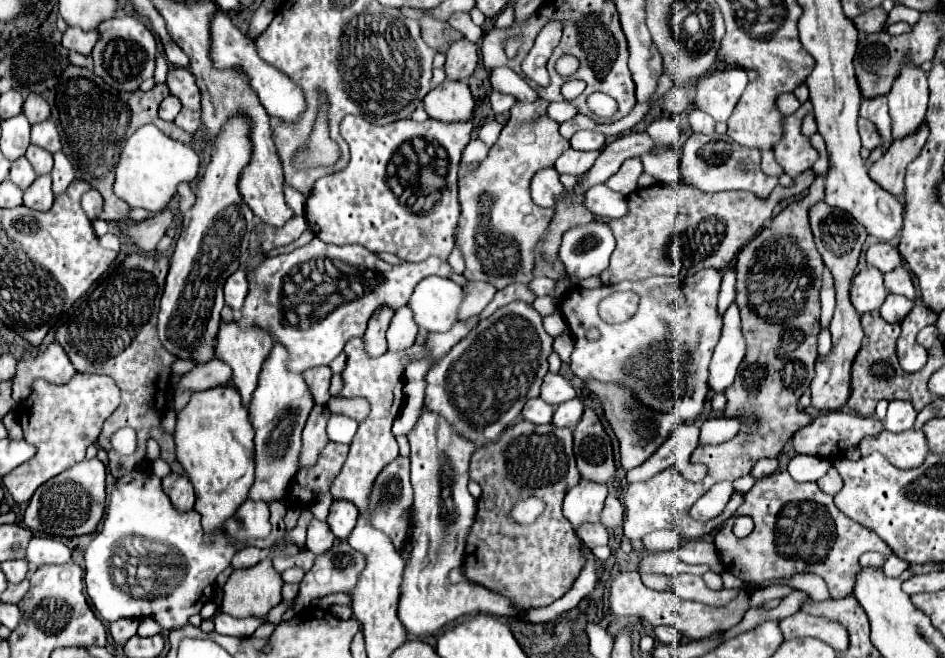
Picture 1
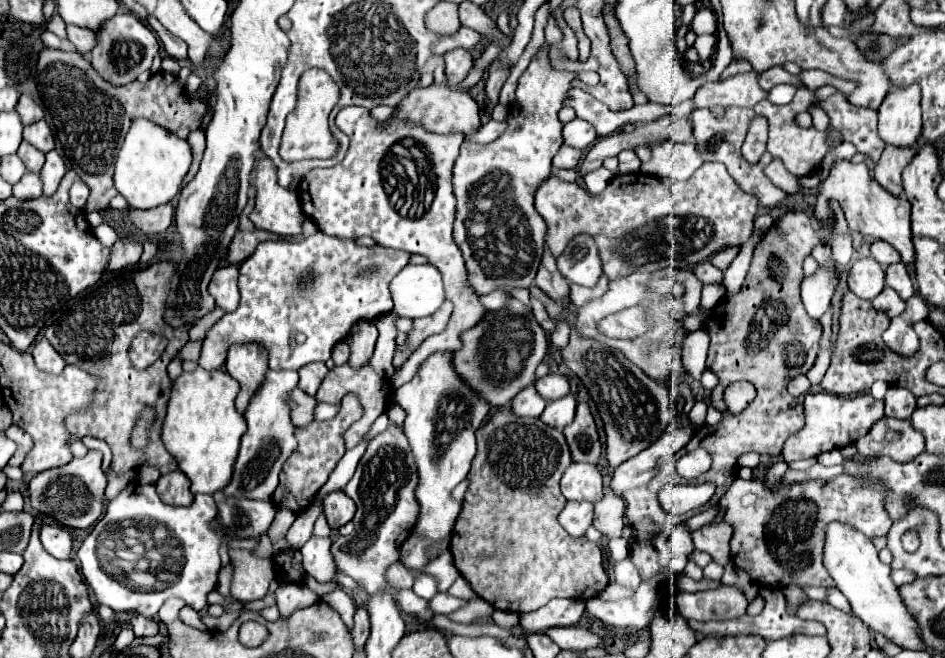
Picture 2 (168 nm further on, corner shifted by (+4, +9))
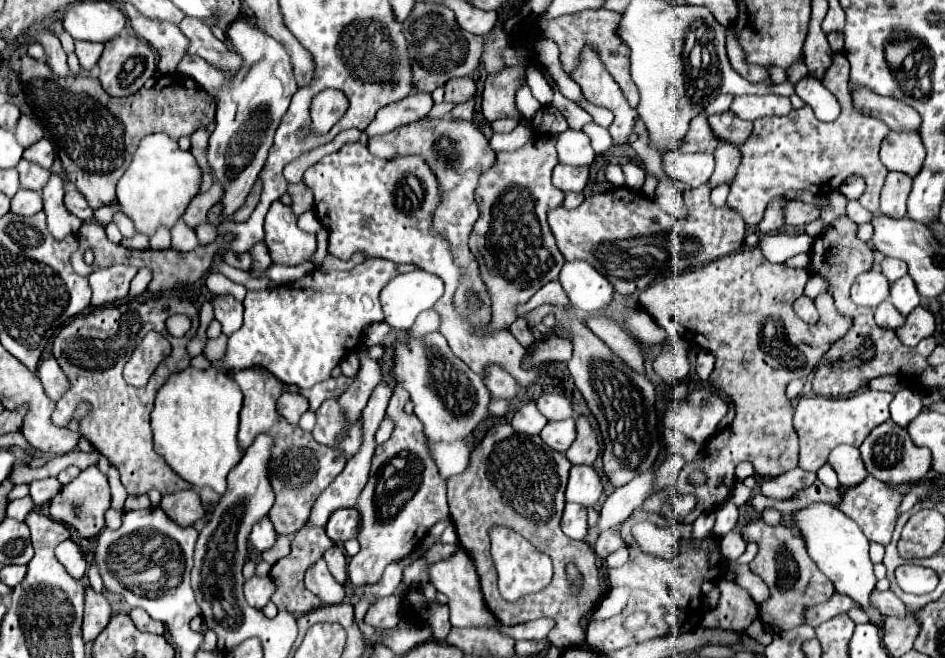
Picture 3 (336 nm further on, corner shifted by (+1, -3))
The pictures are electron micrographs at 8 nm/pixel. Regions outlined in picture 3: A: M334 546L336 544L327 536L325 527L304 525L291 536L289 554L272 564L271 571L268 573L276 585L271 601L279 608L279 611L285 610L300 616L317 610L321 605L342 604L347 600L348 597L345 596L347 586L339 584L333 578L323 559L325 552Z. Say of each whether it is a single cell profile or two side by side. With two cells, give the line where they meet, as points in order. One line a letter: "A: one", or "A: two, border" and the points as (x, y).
A: two, border (322, 559), (315, 561), (304, 572), (302, 585), (322, 604)

